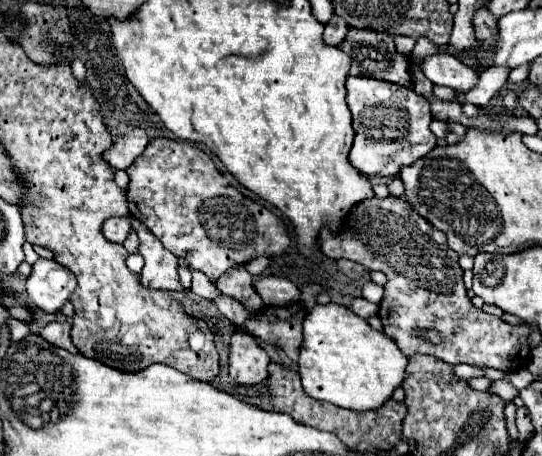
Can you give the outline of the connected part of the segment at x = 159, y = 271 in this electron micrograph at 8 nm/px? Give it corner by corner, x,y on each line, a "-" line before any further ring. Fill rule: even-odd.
131,218
131,226
139,234
139,254
145,258
141,282
147,288
157,290
183,290
177,276
177,258
163,248
163,244
147,230
141,220

